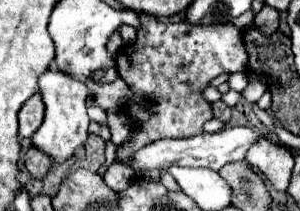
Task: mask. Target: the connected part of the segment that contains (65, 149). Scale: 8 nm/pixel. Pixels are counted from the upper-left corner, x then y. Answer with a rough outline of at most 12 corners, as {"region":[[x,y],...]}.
{"region":[[48,69],[38,79],[46,105],[32,143],[70,159],[88,139],[84,81]]}

